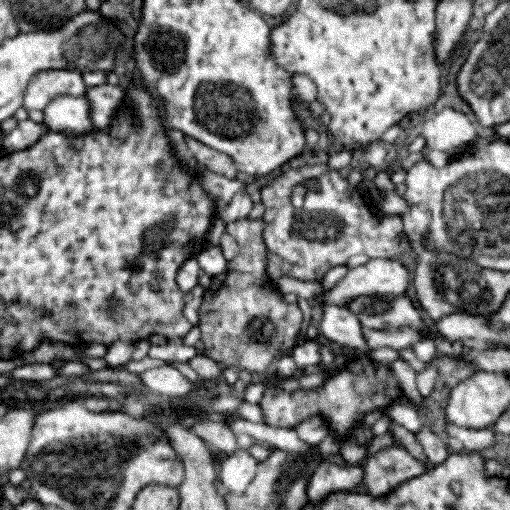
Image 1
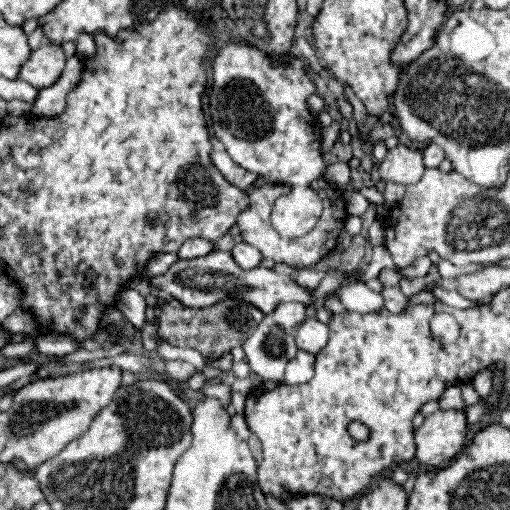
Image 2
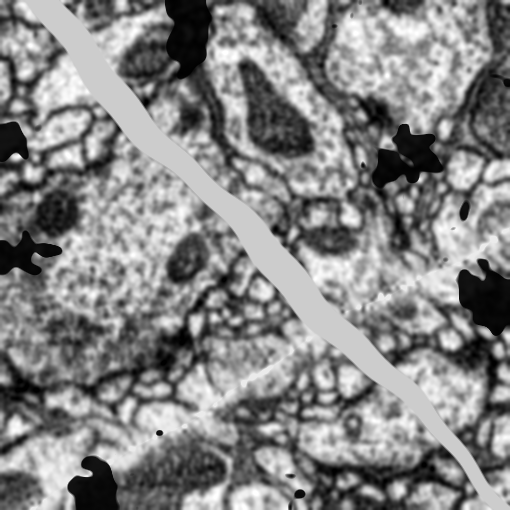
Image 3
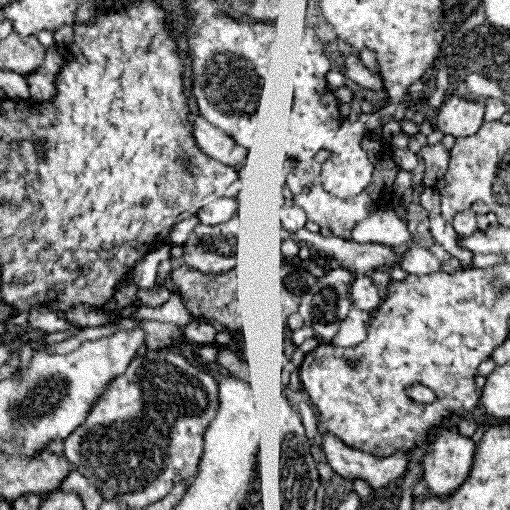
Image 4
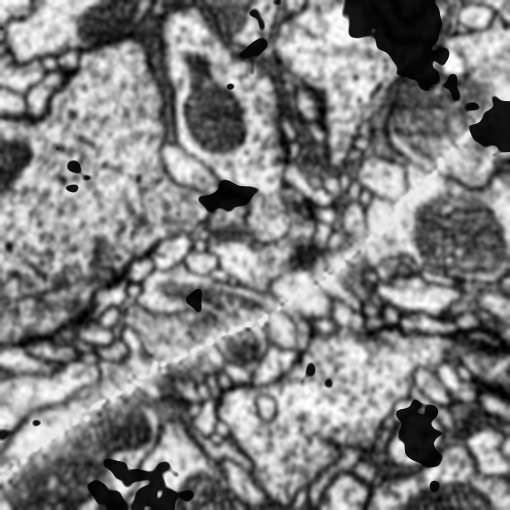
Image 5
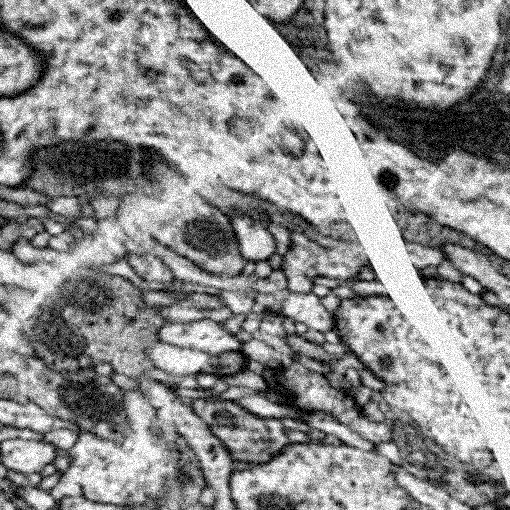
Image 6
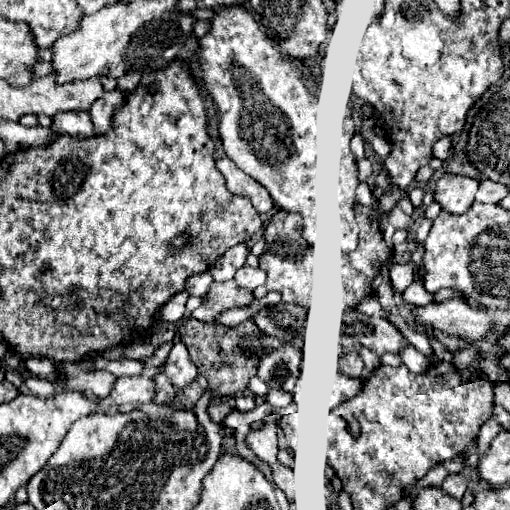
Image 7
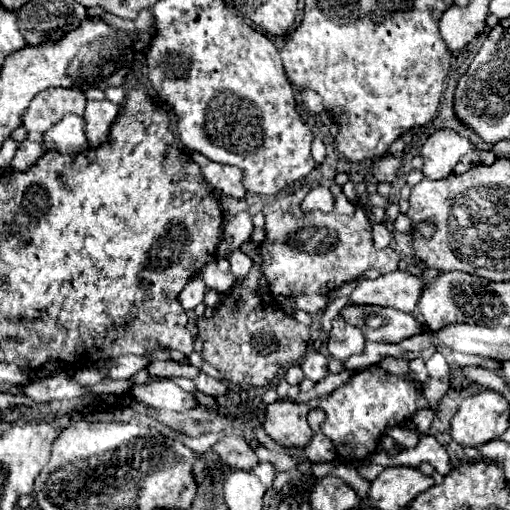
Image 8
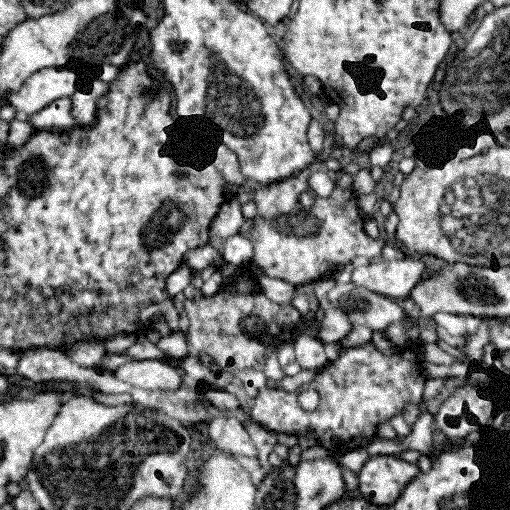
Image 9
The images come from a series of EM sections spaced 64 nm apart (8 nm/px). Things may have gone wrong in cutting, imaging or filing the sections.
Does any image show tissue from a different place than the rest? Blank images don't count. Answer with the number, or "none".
6

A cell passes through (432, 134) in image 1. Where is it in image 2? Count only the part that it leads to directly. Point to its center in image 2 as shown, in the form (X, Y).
(403, 165)

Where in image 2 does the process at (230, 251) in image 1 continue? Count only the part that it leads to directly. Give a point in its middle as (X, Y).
(248, 257)

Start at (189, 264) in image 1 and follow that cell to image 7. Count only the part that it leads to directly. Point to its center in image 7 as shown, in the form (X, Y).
(176, 310)

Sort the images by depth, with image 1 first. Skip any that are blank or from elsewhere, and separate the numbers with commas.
1, 8, 9, 3, 7, 5, 4, 2

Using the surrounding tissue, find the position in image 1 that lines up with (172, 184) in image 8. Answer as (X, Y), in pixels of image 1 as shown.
(166, 167)

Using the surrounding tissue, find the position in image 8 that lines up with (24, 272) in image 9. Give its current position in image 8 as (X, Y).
(31, 291)

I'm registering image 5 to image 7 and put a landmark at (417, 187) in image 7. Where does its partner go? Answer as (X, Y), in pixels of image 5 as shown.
(347, 168)

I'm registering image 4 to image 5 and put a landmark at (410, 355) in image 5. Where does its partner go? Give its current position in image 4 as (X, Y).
(495, 300)

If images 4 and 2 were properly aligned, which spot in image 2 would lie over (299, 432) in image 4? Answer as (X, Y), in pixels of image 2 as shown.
(248, 469)

